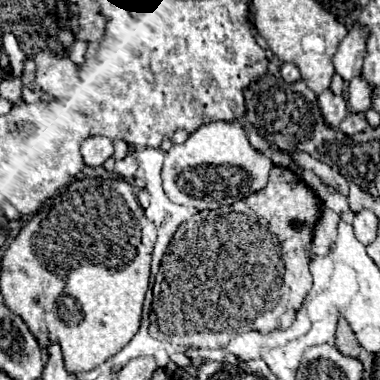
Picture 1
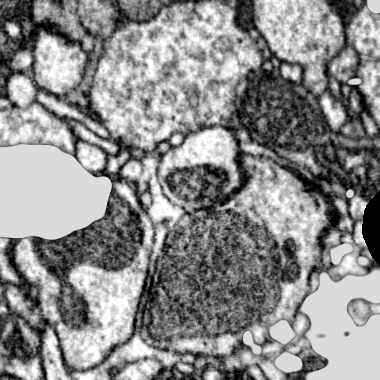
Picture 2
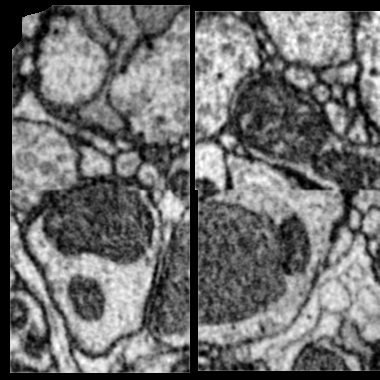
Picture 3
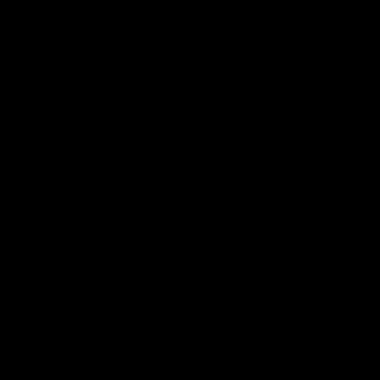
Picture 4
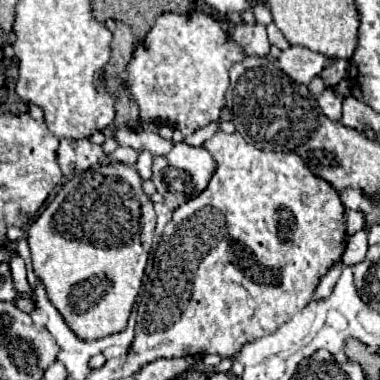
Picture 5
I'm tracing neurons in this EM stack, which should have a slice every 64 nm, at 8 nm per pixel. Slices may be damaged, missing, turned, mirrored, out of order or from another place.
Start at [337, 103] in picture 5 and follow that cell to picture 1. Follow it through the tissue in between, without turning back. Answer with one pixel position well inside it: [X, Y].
[334, 108]

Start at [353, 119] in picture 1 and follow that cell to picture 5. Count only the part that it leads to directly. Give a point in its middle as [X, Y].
[356, 115]

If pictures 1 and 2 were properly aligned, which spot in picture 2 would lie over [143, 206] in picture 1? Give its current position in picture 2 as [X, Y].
[142, 210]

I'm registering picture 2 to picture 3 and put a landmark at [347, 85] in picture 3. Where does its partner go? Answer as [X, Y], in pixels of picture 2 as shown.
[342, 76]

